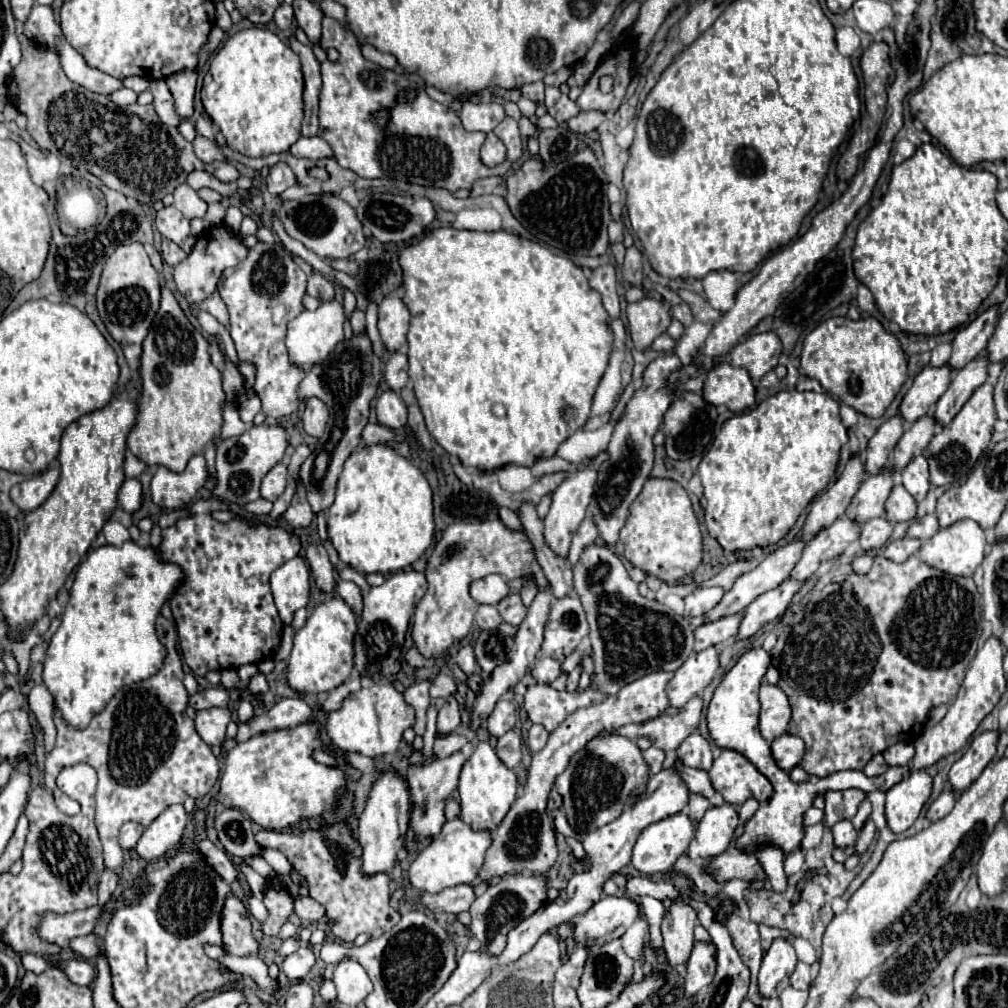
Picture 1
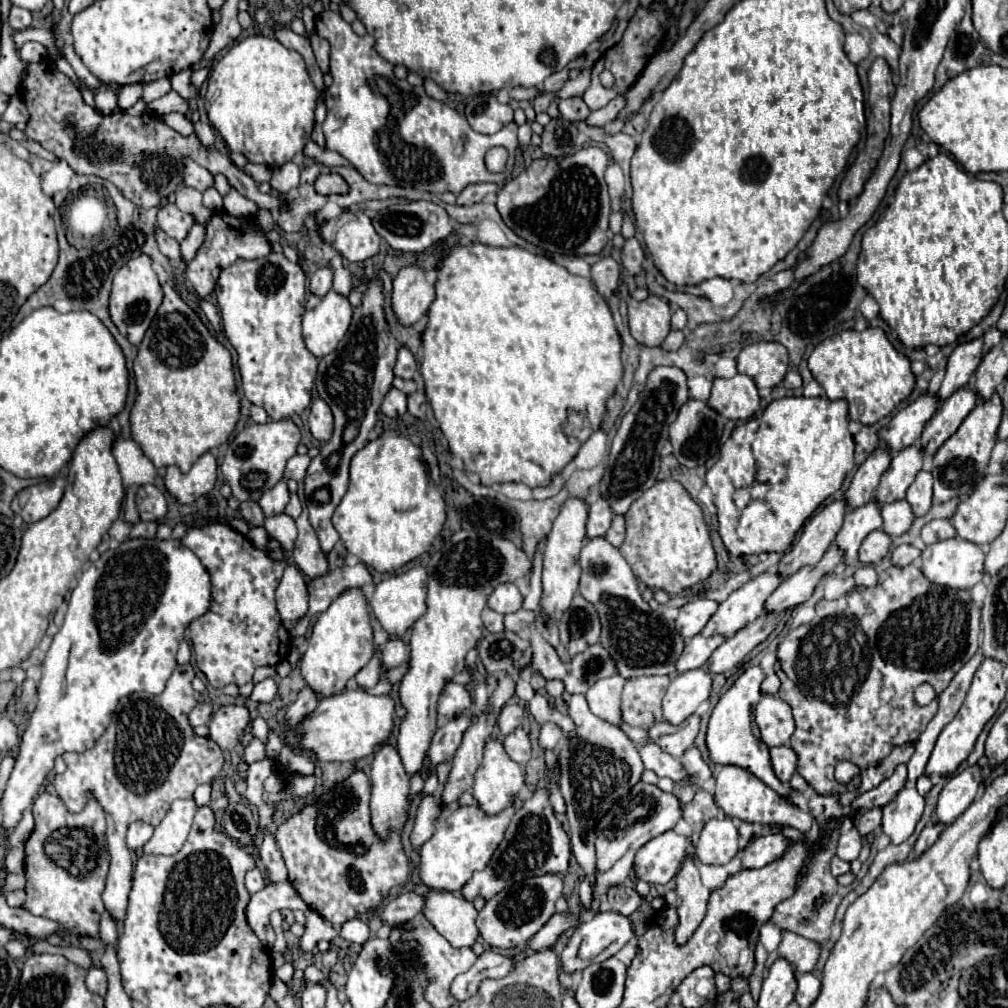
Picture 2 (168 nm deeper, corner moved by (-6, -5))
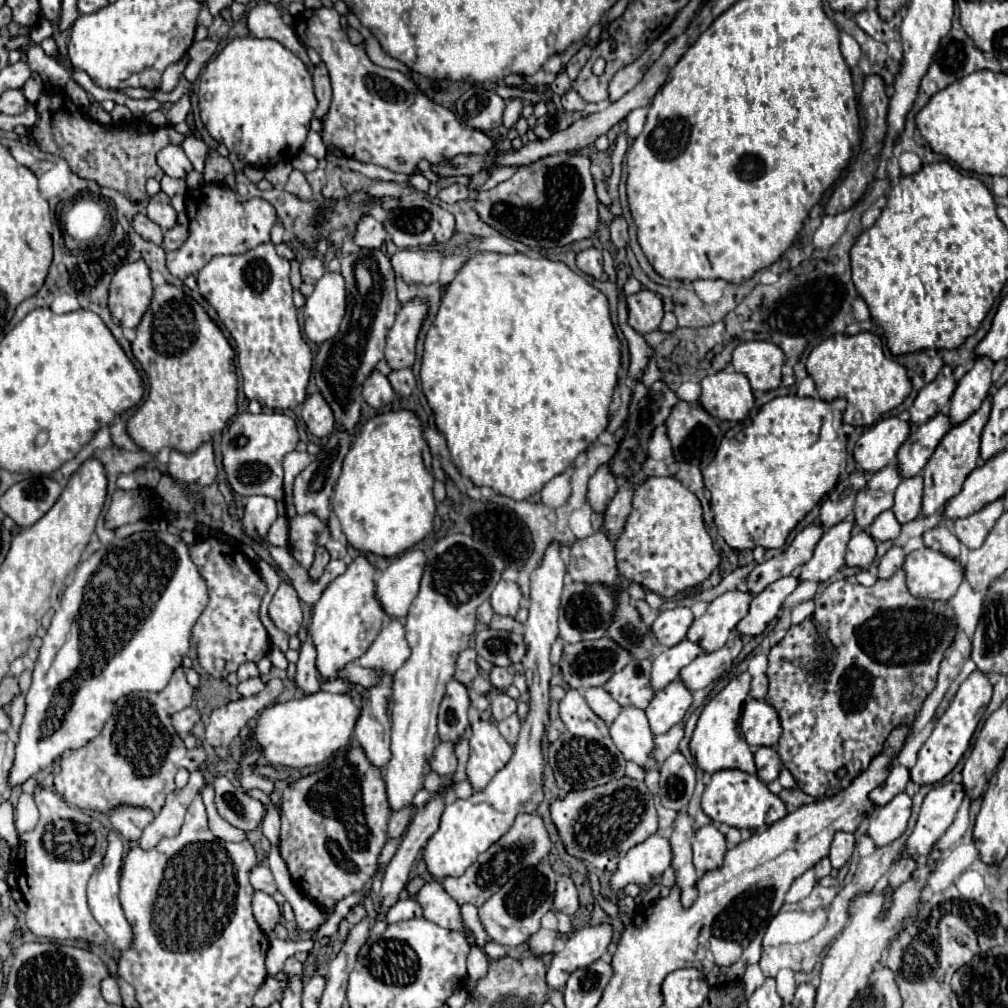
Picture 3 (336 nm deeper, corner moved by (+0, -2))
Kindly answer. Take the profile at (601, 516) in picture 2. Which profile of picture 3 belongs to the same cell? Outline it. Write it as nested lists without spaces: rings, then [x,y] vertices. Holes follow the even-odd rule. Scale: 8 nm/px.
[[[603,464],[589,480],[589,492],[587,492],[587,502],[591,510],[595,512],[605,512],[609,500],[617,492],[617,478],[613,476],[609,464]]]

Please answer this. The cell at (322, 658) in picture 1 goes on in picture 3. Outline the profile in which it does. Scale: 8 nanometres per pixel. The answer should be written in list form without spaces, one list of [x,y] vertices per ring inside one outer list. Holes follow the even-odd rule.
[[[361,554],[357,556],[345,570],[345,574],[337,576],[321,594],[317,604],[313,606],[313,616],[309,624],[309,634],[313,636],[317,648],[317,670],[329,680],[335,676],[347,662],[363,656],[381,632],[385,610],[375,596],[375,566]]]

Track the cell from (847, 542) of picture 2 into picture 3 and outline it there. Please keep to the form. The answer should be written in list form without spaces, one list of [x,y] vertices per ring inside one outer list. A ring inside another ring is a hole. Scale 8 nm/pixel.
[[[845,520],[827,532],[823,532],[821,540],[817,542],[817,548],[813,552],[813,558],[801,568],[799,580],[813,580],[813,582],[825,582],[831,576],[837,574],[837,570],[845,564],[845,550],[851,538],[853,522]]]

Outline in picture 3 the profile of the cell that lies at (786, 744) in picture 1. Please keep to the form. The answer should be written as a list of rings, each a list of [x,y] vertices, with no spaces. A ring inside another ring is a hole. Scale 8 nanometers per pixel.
[[[759,748],[755,752],[755,764],[757,764],[757,776],[765,784],[777,780],[779,770],[781,770],[781,760],[773,748]]]

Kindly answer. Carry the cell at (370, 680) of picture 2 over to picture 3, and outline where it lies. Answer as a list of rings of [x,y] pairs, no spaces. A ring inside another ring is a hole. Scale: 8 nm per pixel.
[[[393,618],[383,626],[377,640],[357,662],[365,668],[381,668],[385,672],[397,672],[397,668],[401,668],[401,664],[407,658],[409,644],[405,640],[405,628],[397,618]]]

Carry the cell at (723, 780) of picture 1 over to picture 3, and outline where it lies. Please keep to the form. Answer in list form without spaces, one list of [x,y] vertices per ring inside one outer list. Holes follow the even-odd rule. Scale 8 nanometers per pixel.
[[[721,770],[711,776],[711,784],[705,788],[701,798],[703,812],[719,824],[727,824],[733,828],[747,828],[757,830],[763,826],[771,826],[773,822],[787,816],[787,808],[781,802],[779,796],[771,794],[765,782],[761,782],[757,776],[751,776],[741,770]]]

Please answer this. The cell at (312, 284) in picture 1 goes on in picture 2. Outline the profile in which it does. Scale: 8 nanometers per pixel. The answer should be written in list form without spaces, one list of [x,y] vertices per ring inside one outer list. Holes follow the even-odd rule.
[[[319,267],[309,279],[309,291],[321,299],[323,295],[327,295],[327,291],[331,291],[331,283],[333,283],[333,269]]]

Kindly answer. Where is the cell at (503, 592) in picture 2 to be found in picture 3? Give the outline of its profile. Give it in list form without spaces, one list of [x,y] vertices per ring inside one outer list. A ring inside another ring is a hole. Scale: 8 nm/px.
[[[499,580],[499,584],[495,586],[493,594],[491,594],[491,606],[497,614],[501,616],[511,616],[515,618],[515,614],[519,612],[519,604],[521,604],[521,590],[515,582],[507,582],[507,580]]]

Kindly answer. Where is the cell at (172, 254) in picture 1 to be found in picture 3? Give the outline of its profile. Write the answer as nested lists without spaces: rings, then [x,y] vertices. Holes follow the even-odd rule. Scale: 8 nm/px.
[[[135,214],[135,216],[133,216],[133,228],[135,228],[135,232],[141,234],[145,240],[161,246],[163,232],[161,232],[161,228],[157,228],[157,224],[153,224],[145,214]]]

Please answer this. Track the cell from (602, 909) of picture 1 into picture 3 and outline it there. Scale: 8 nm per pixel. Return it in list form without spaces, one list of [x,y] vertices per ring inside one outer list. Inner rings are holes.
[[[609,924],[601,926],[583,926],[581,930],[573,930],[565,942],[565,948],[553,954],[551,966],[547,970],[547,986],[551,990],[563,990],[569,974],[577,968],[585,968],[593,964],[607,952],[613,930]]]

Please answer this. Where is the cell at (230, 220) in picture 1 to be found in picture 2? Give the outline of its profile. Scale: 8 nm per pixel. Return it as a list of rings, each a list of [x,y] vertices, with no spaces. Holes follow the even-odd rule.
[[[235,189],[229,191],[229,195],[223,197],[223,207],[229,215],[235,215],[235,217],[247,217],[247,219],[253,219],[255,213],[259,211],[257,203],[239,195]]]

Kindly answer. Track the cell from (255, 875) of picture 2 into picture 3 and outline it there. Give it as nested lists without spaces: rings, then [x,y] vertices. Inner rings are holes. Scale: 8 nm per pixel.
[[[257,866],[253,872],[251,872],[251,884],[255,890],[263,890],[267,894],[275,894],[277,892],[277,884],[273,880],[273,874],[267,866]]]

